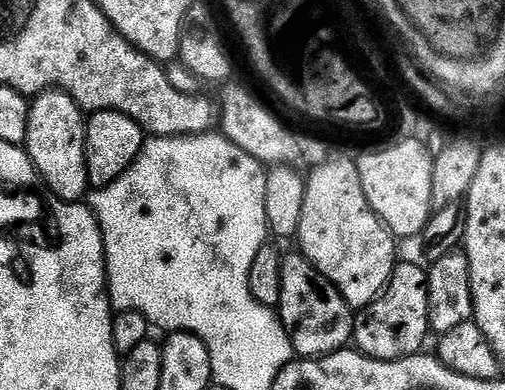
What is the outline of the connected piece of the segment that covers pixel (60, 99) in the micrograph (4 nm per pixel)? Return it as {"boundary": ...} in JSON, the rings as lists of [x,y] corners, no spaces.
{"boundary":[[[51,90],[33,97],[30,113],[28,114],[28,138],[24,147],[30,155],[30,161],[36,166],[40,178],[50,187],[50,193],[53,196],[59,196],[61,200],[66,201],[68,204],[85,201],[91,191],[88,166],[86,165],[87,123],[87,113],[72,99],[69,92]]]}

